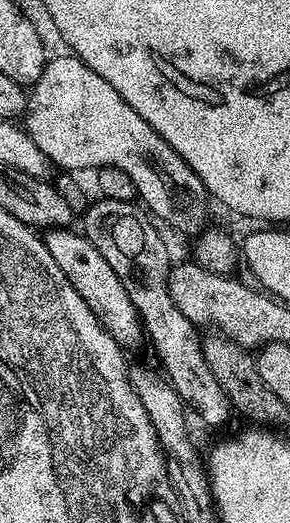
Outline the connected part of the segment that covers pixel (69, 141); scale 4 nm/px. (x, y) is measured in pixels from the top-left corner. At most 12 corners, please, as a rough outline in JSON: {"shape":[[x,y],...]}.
{"shape":[[77,55],[47,61],[24,128],[66,170],[124,168],[193,238],[211,203],[148,122]]}

